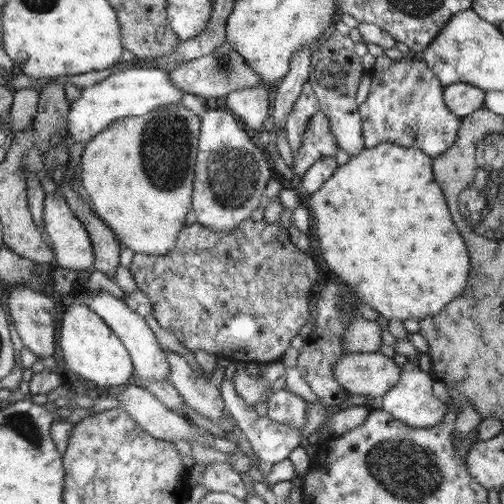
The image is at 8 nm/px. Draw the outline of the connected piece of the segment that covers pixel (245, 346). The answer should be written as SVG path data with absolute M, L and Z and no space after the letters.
M248 219L230 232L216 232L198 221L186 224L170 252L162 256L134 252L129 270L138 290L150 299L155 313L153 316L160 327L174 334L194 354L204 350L230 362L272 363L284 355L291 346L292 338L313 319L309 293L319 276L318 264L312 256L296 247L288 230L278 222Z

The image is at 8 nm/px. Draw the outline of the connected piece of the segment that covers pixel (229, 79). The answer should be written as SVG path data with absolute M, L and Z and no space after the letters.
M226 40L210 54L182 64L179 68L168 72L168 75L170 75L172 83L176 87L180 87L182 91L188 94L195 94L198 97L203 96L207 99L216 98L219 100L220 97L226 97L232 90L260 87L270 88L270 85L264 86L256 70L253 70L247 64L244 57L238 51L234 51L232 45Z

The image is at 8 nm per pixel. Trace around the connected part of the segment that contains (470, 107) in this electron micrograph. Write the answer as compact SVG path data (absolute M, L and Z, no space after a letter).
M454 83L444 87L444 103L458 117L468 116L484 107L486 91L468 83Z

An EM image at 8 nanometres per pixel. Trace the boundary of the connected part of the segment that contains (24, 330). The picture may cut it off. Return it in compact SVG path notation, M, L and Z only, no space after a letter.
M18 285L11 286L11 288L12 291L8 291L8 310L24 348L30 349L39 358L52 356L56 352L56 341L58 340L56 324L60 324L55 301L43 295L38 286Z

